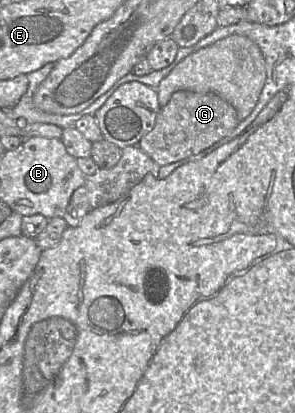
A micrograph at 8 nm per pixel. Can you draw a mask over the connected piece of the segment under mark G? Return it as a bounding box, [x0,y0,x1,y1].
[137,91,238,166]

